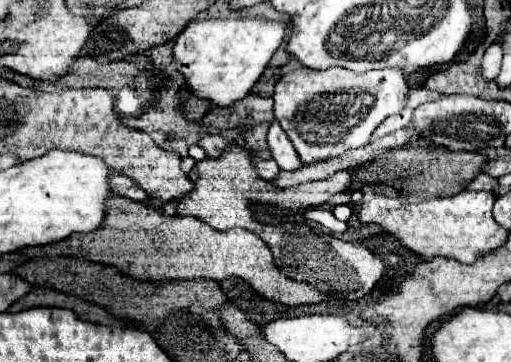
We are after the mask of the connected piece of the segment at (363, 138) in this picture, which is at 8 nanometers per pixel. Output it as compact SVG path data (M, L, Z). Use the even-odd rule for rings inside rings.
M299 66L297 70L281 76L275 84L275 118L305 164L335 158L353 148L365 146L385 118L399 114L405 108L407 94L411 90L407 78L409 74L401 68L355 74L337 66L329 70L309 70Z

